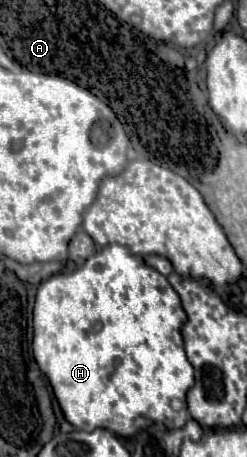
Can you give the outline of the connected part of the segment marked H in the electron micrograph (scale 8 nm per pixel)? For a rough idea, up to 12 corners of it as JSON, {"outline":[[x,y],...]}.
{"outline":[[107,244],[37,290],[67,422],[183,428],[185,312]]}

